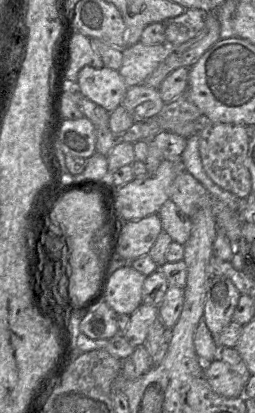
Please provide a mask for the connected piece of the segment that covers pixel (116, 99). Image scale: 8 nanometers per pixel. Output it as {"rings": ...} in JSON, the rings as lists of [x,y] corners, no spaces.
{"rings":[[[84,66],[78,73],[76,89],[109,113],[121,106],[127,88],[120,73],[107,67]]]}

